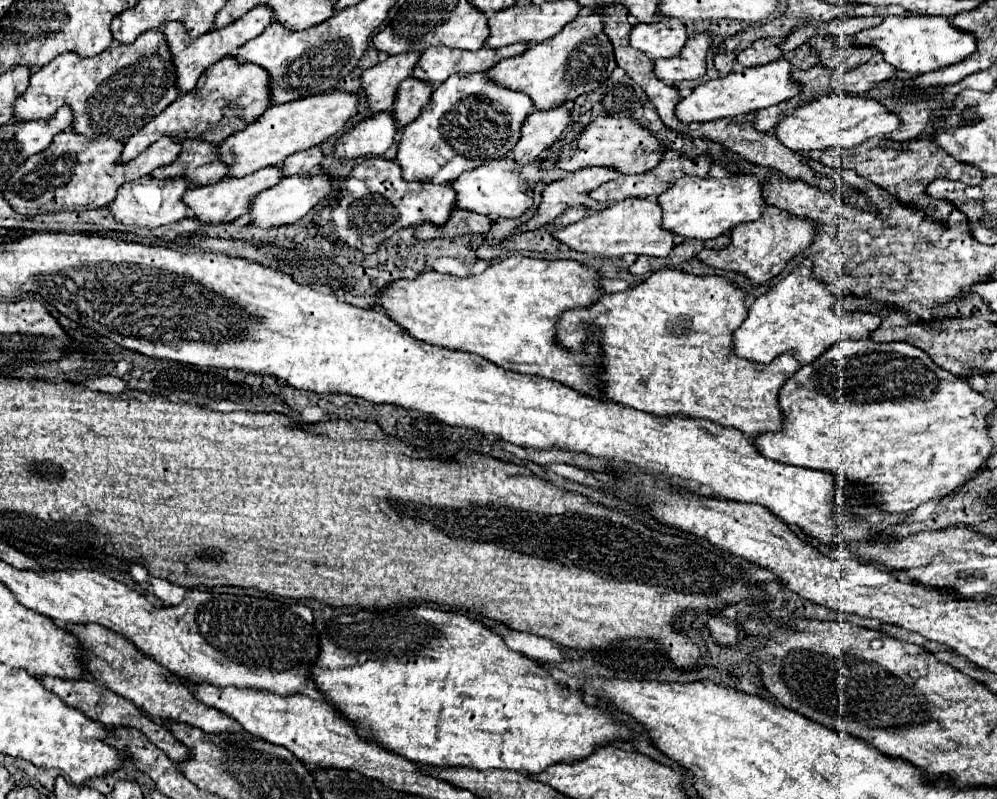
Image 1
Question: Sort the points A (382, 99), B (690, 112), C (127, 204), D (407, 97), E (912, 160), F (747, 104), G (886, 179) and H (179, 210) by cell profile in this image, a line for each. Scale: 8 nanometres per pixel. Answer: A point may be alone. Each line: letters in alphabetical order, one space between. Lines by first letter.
A
B F
C H
D
E G

